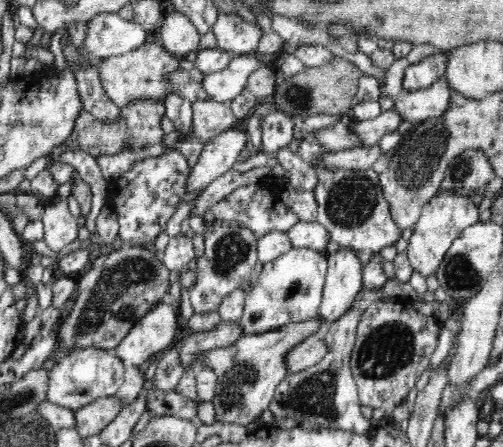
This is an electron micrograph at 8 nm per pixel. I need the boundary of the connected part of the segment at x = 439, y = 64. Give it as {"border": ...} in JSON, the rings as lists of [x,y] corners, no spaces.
{"border":[[[434,51],[431,55],[425,56],[419,63],[409,65],[405,70],[404,88],[412,91],[428,88],[436,80],[441,80],[448,86],[446,78],[446,66],[448,66],[448,53]]]}

